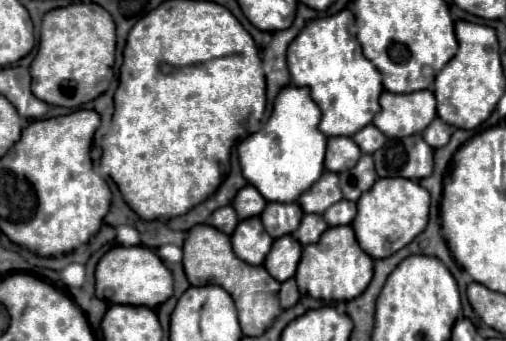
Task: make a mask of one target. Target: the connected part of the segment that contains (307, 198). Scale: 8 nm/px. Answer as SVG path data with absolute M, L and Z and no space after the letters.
M325 171L321 179L299 197L299 205L303 207L305 213L321 215L325 213L327 207L331 207L341 199L343 199L343 193L339 191L339 177L335 173Z

